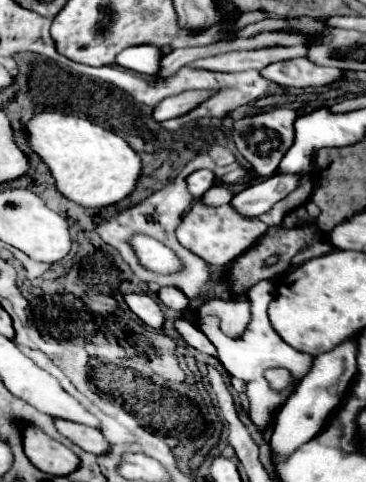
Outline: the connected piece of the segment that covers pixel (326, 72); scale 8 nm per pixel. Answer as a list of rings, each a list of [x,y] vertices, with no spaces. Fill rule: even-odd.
[[[295,58],[269,64],[261,70],[261,76],[285,88],[319,88],[339,82],[345,76],[345,72],[339,68],[317,66],[307,58]]]

